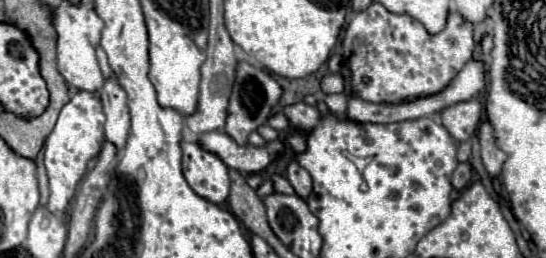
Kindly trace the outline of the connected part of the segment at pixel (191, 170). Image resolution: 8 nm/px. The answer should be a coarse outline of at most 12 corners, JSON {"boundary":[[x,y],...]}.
{"boundary":[[182,141],[188,185],[220,205],[230,191],[224,161]]}

